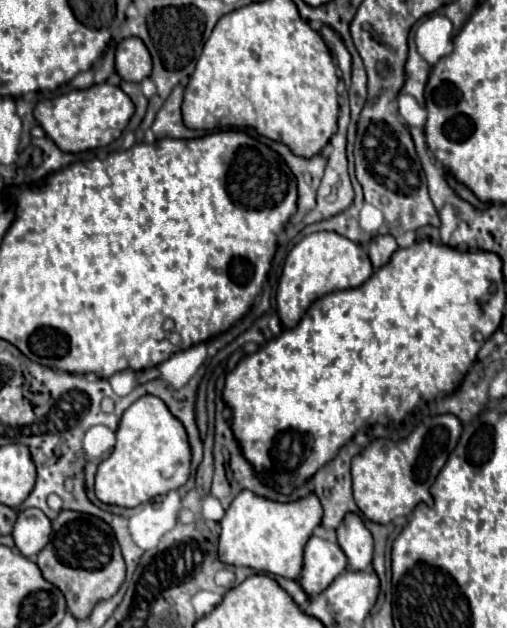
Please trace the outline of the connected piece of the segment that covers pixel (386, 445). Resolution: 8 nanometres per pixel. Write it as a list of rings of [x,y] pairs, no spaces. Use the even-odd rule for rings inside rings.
[[[442,414],[434,416],[430,426],[418,424],[406,440],[374,440],[368,444],[364,452],[352,460],[352,494],[360,512],[376,524],[388,524],[398,516],[412,514],[420,502],[432,506],[430,488],[456,448],[460,434],[460,420],[454,414]]]

